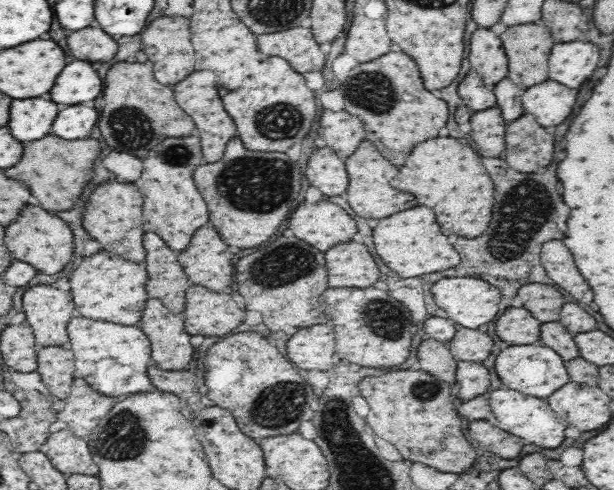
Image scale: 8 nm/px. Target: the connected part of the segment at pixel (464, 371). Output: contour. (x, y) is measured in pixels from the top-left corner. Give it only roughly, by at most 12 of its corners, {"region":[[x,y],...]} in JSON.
{"region":[[457,360],[460,397],[486,393],[490,371],[481,361]]}

